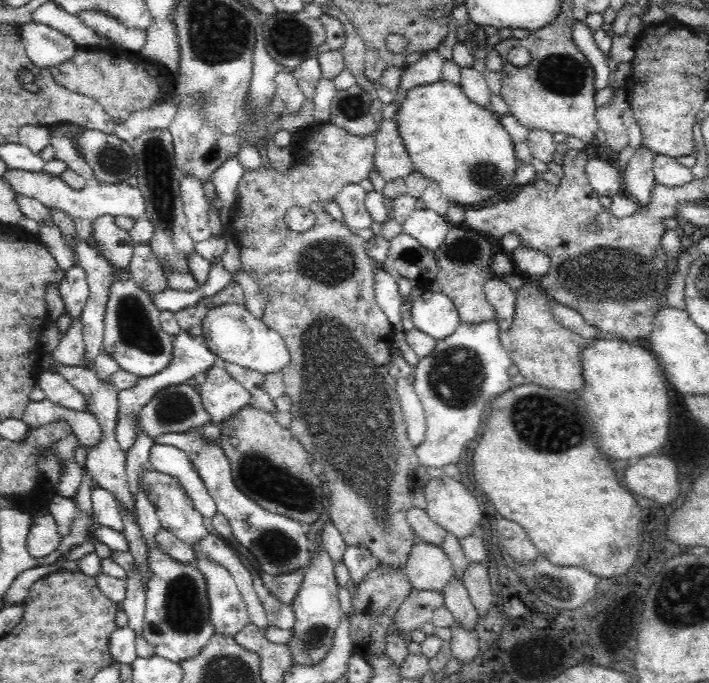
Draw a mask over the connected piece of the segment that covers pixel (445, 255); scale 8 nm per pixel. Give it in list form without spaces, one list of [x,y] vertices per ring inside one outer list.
[[[454,225],[448,230],[446,238],[433,253],[439,268],[437,277],[441,292],[456,305],[459,319],[464,324],[480,324],[495,318],[494,307],[488,302],[483,286],[486,280],[496,278],[491,271],[494,255],[492,244],[484,235],[476,234],[472,230],[458,230]]]

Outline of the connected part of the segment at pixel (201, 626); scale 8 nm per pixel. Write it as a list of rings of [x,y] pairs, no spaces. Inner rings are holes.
[[[142,475],[139,480],[139,489],[135,496],[135,513],[137,516],[136,522],[139,525],[144,541],[148,545],[148,563],[151,564],[150,571],[152,576],[145,585],[145,618],[143,621],[143,638],[154,648],[156,655],[166,658],[174,663],[182,663],[188,659],[194,659],[200,655],[200,650],[208,644],[215,636],[214,628],[210,623],[210,604],[208,595],[205,590],[205,579],[203,574],[197,570],[197,565],[193,562],[181,565],[179,562],[172,560],[167,554],[164,554],[157,548],[154,537],[161,528],[159,518],[156,514],[156,509],[150,501],[150,497],[146,493],[146,489],[142,486]]]

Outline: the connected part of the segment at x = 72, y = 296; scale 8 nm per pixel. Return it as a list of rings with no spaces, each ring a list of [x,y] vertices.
[[[79,265],[65,271],[62,280],[58,282],[58,291],[64,301],[65,313],[70,316],[71,322],[74,322],[81,316],[89,295],[86,271]]]

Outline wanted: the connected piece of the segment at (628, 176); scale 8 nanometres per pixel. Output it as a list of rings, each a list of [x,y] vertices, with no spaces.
[[[644,145],[634,152],[627,167],[622,171],[622,192],[633,198],[640,206],[645,208],[650,204],[650,192],[655,184],[653,174],[654,153],[648,151]]]

